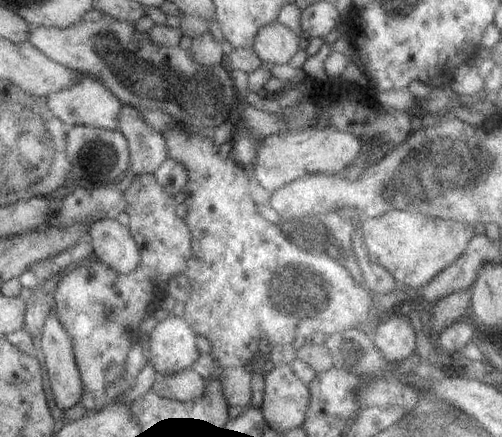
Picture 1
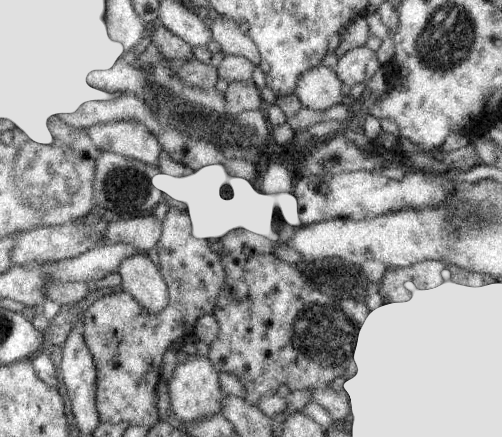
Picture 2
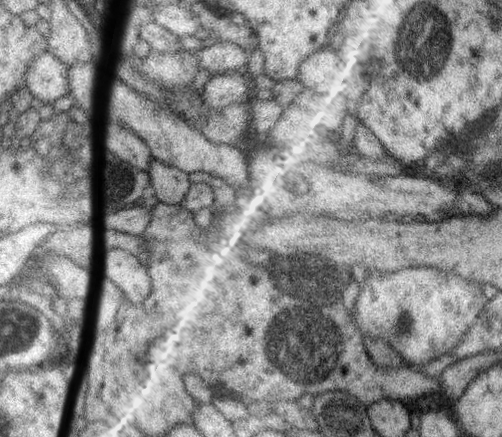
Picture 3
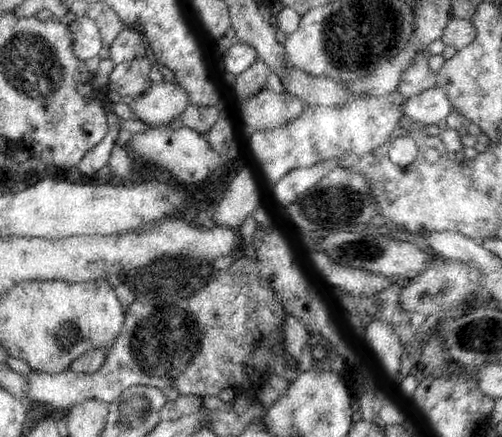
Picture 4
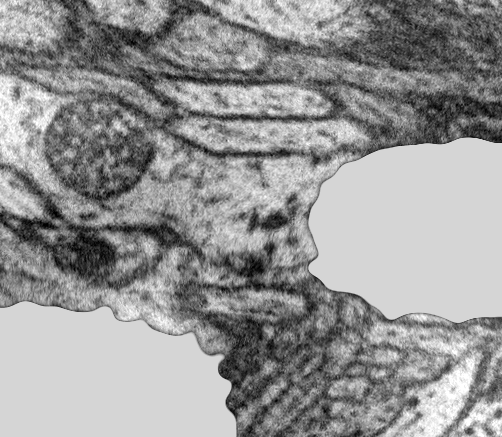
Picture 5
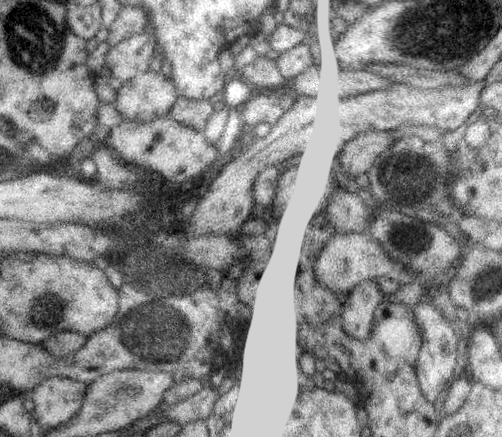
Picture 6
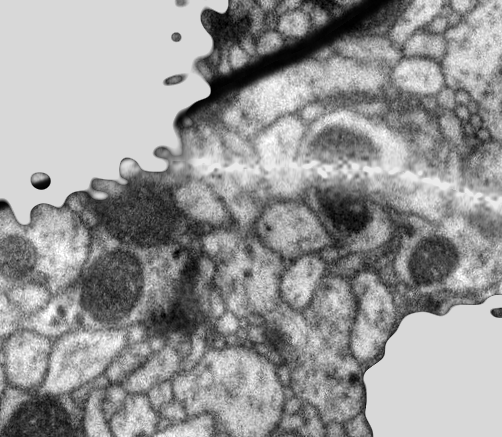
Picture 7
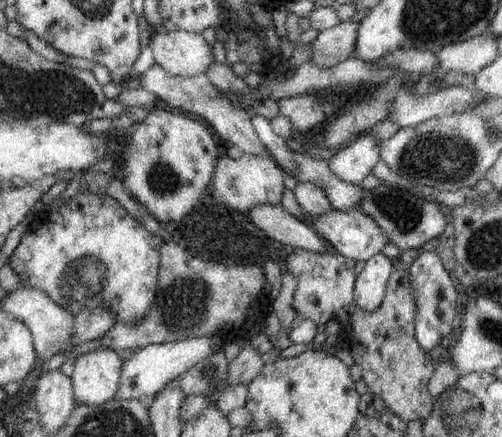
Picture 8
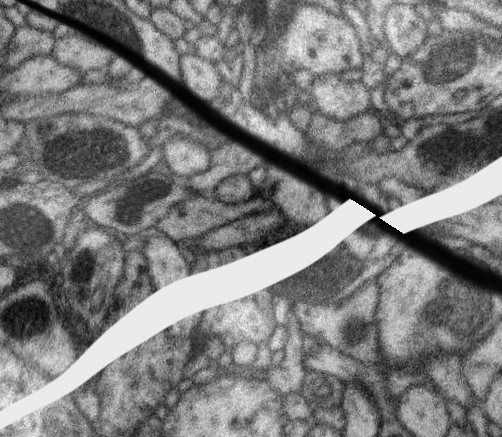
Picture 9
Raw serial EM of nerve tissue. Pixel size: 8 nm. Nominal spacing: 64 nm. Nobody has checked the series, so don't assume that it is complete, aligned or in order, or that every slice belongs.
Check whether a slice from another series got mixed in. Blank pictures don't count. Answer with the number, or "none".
5

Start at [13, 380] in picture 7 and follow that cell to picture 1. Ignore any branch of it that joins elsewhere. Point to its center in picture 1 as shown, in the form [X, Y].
[395, 338]

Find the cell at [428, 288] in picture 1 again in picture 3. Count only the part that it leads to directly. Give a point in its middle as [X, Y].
[500, 319]

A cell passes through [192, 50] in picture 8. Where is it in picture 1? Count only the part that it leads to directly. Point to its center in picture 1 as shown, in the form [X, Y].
[276, 44]

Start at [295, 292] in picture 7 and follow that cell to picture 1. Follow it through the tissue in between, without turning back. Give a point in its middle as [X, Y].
[114, 245]

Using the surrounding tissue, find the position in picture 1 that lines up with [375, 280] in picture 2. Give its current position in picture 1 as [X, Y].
[348, 233]

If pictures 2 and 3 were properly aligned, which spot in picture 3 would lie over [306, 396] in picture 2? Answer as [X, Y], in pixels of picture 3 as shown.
[274, 408]

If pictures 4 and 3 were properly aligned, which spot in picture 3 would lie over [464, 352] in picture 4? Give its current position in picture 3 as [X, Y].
[26, 349]

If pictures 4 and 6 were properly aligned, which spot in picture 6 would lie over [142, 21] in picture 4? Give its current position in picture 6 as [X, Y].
[143, 3]

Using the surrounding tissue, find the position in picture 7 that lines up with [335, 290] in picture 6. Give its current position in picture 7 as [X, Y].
[284, 251]

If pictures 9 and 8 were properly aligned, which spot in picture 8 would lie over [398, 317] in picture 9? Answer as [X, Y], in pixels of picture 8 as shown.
[137, 291]

